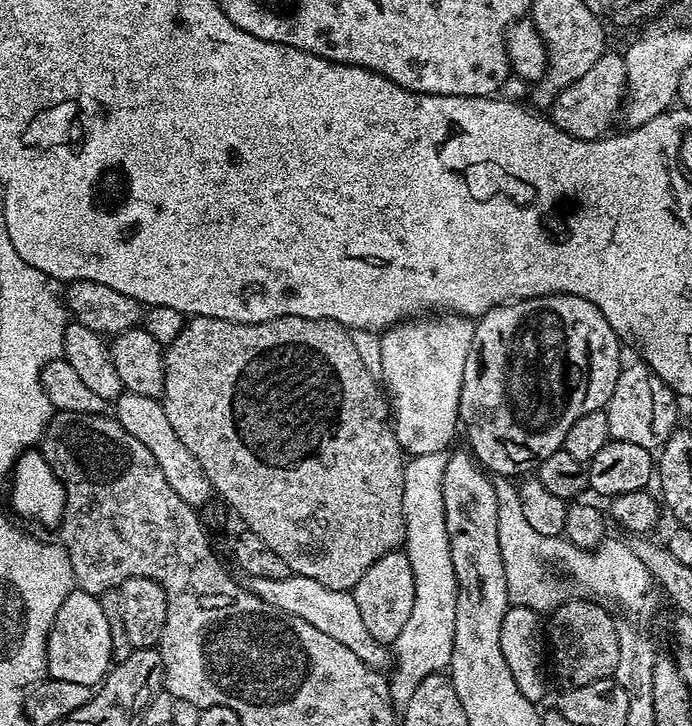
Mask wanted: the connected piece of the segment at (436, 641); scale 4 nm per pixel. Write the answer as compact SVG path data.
M445 453L422 454L411 457L404 466L404 489L402 508L404 510L403 547L414 569L414 610L402 634L398 634L394 645L396 673L391 673L388 685L392 703L403 706L427 676L443 673L451 662L455 636L455 604L459 582L455 578L448 541L446 514L443 508L443 470Z

